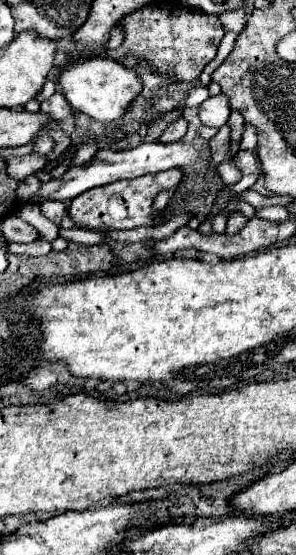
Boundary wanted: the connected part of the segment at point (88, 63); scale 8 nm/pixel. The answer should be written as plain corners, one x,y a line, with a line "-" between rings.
100,56
66,66
64,72
58,74
58,84
62,86
66,100
78,112
84,112
102,122
112,122
122,118
130,108
130,104
134,102
134,98
142,92
142,80
132,68
126,68
116,60

